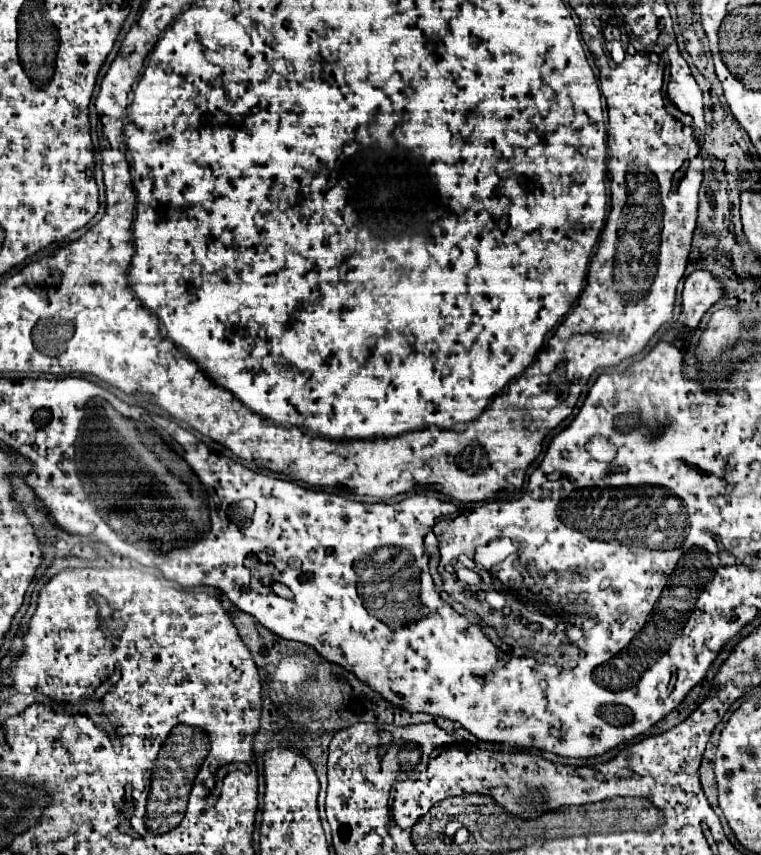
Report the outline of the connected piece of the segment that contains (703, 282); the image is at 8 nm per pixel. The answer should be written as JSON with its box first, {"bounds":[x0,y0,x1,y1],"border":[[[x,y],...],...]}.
{"bounds":[673,269,725,329],"border":[[[695,269],[685,279],[682,291],[682,313],[675,322],[673,329],[679,329],[685,322],[687,329],[697,329],[705,311],[723,299],[725,287],[717,281],[711,271]]]}

